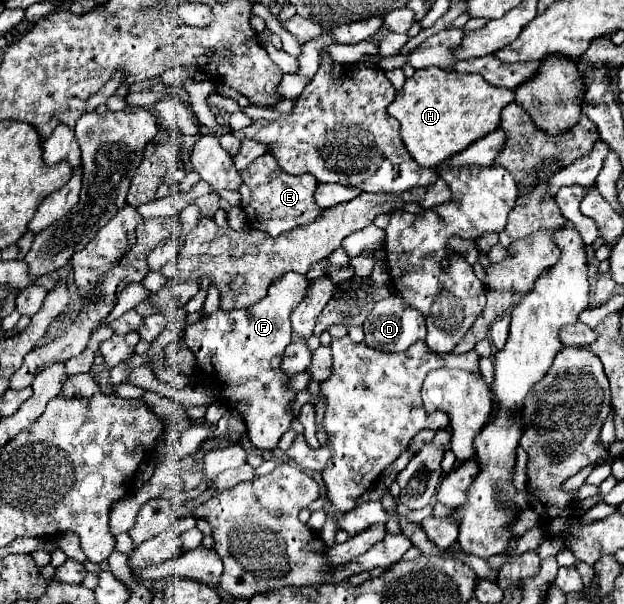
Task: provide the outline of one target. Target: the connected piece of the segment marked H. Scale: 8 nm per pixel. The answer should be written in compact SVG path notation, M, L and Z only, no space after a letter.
M428 67L418 69L410 79L406 79L404 87L396 93L396 99L388 105L388 115L400 121L400 137L408 149L408 153L414 157L416 163L422 167L438 167L442 161L450 159L450 155L456 155L470 147L474 141L482 139L490 131L494 131L500 123L500 111L514 101L514 93L490 85L482 75L470 75L470 73L444 73L440 67Z

